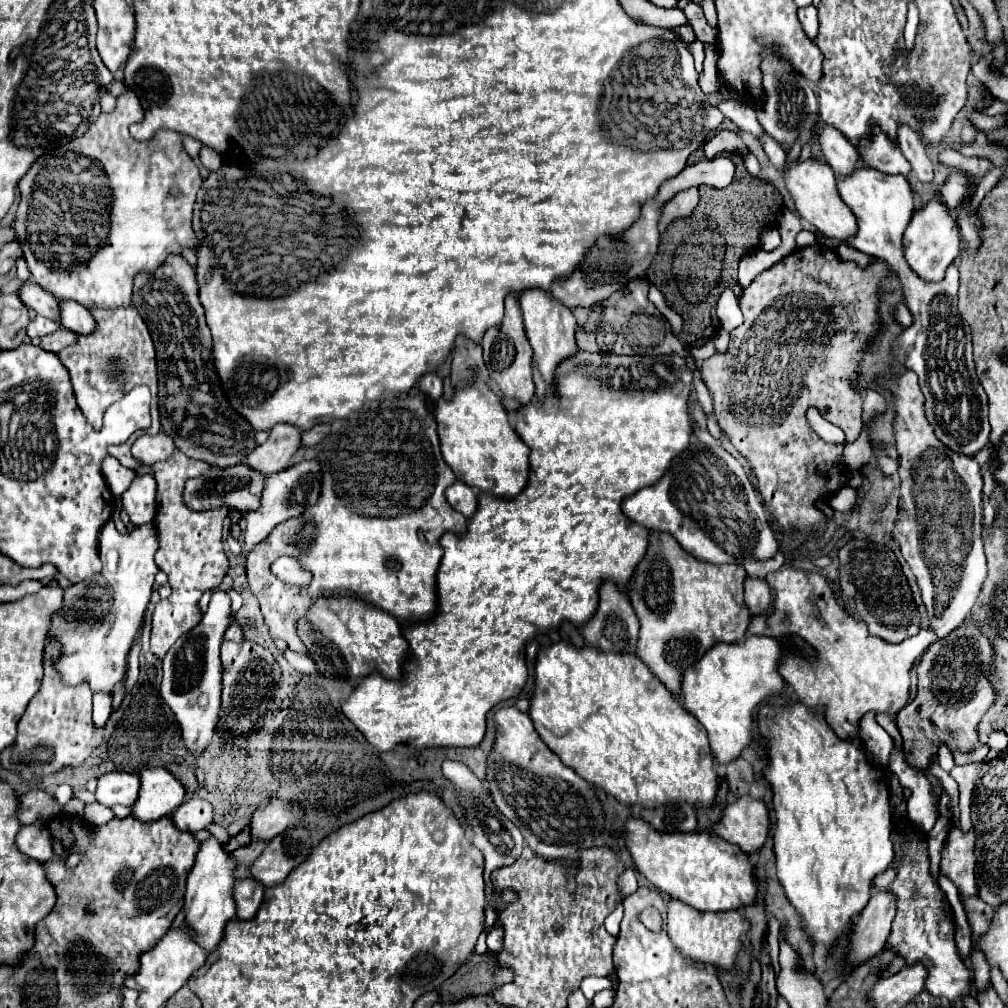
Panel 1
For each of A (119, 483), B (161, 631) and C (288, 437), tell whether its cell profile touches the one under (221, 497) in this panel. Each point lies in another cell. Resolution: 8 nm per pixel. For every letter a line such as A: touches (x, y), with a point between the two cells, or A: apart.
A: apart
B: touches (198, 510)
C: touches (253, 470)

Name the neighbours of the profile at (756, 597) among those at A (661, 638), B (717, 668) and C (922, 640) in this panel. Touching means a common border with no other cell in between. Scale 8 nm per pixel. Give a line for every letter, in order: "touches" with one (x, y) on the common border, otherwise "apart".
A: touches (743, 596)
B: apart
C: touches (770, 601)

